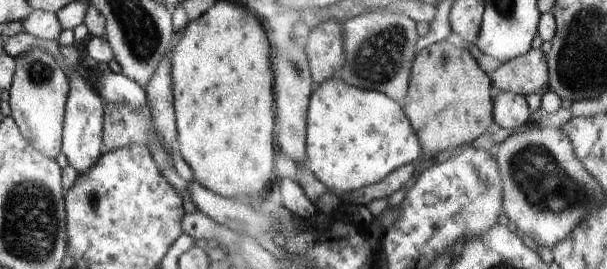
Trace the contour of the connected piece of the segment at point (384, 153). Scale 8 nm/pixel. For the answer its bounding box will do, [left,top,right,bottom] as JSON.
[307,76,426,195]

